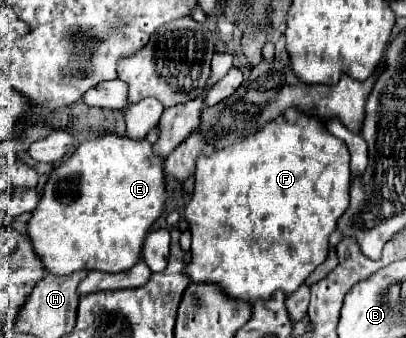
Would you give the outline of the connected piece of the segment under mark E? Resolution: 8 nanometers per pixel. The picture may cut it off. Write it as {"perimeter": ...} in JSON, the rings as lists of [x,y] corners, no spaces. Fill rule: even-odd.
{"perimeter":[[[105,134],[83,142],[59,168],[49,174],[43,196],[27,222],[27,234],[37,258],[51,274],[65,276],[77,270],[125,272],[141,260],[141,244],[151,224],[161,216],[165,200],[163,160],[153,154],[151,144],[129,136]]]}

